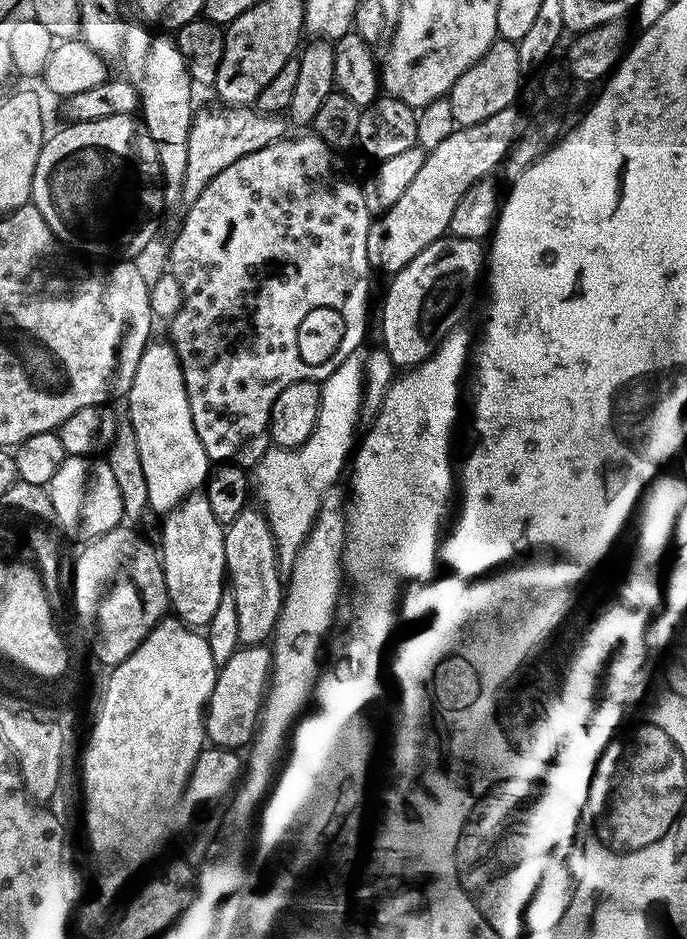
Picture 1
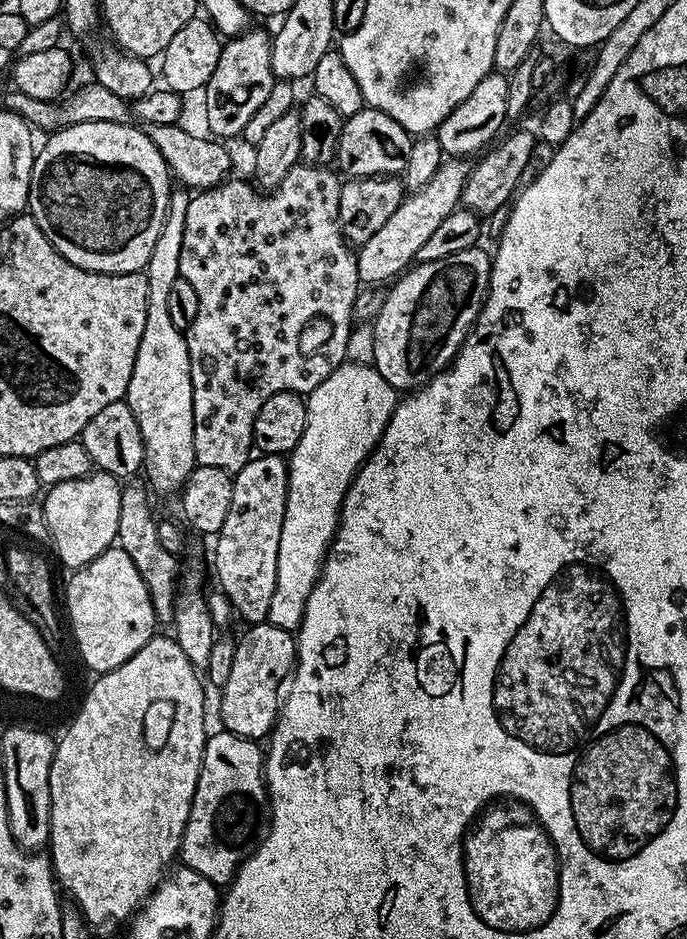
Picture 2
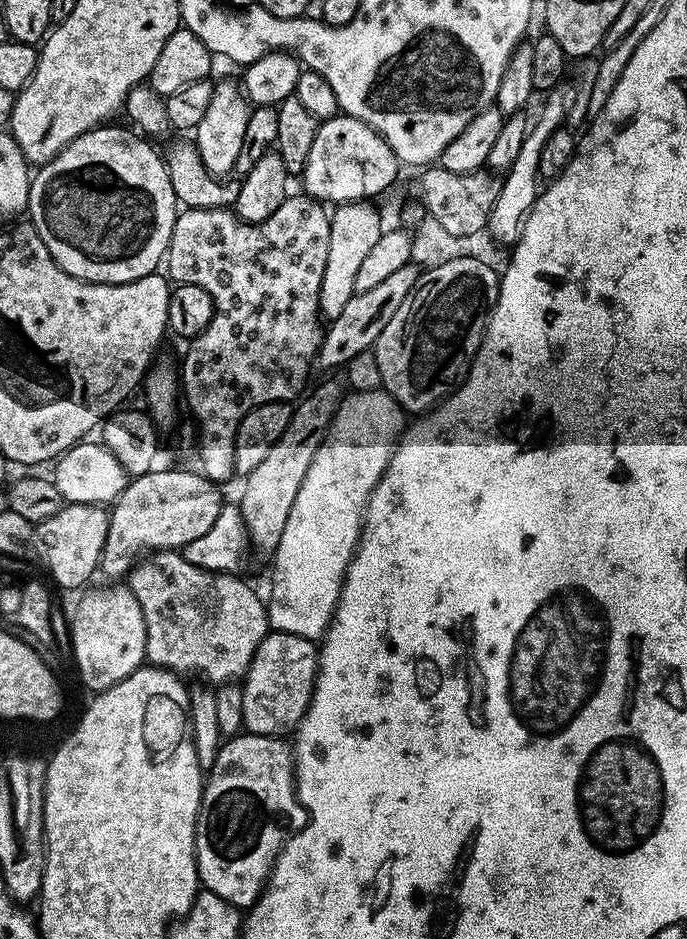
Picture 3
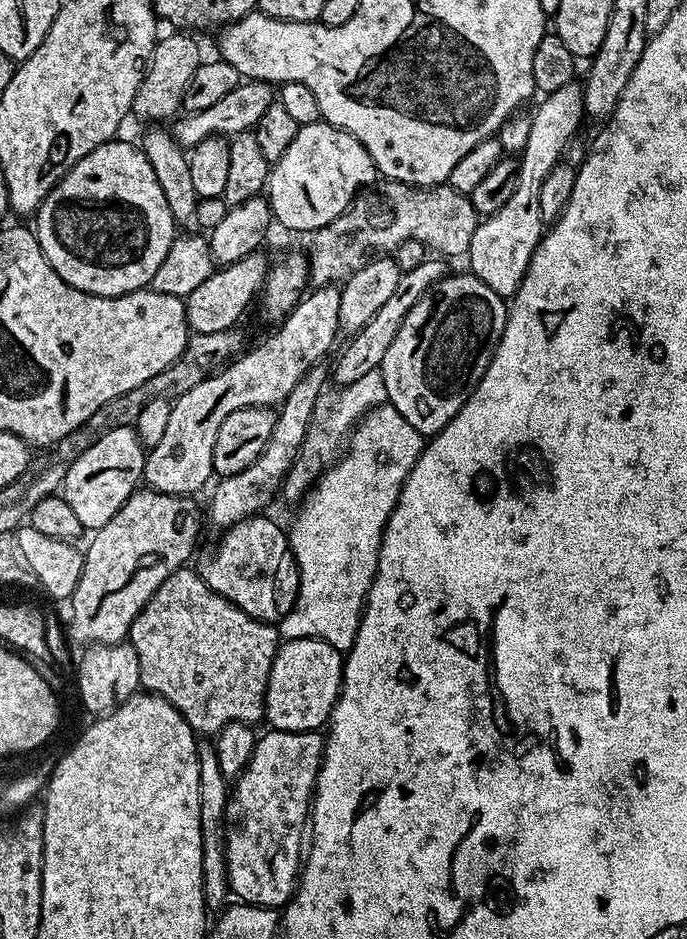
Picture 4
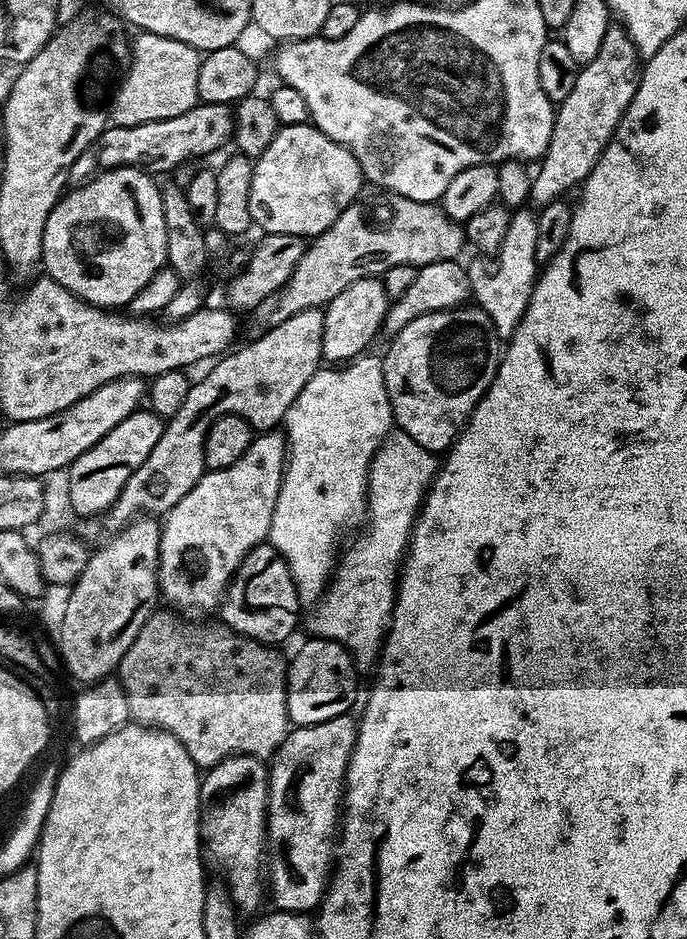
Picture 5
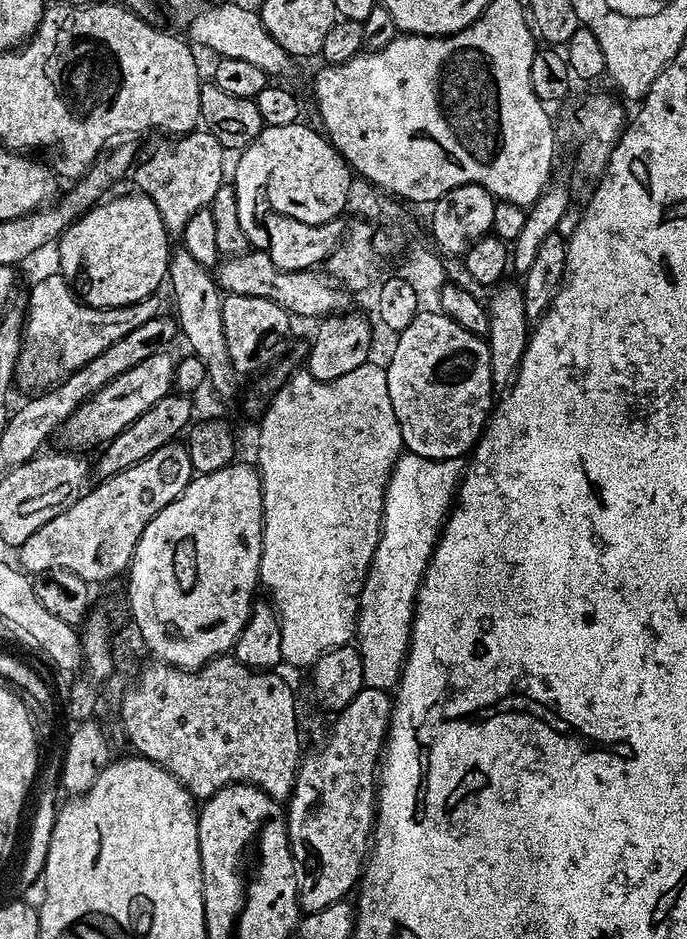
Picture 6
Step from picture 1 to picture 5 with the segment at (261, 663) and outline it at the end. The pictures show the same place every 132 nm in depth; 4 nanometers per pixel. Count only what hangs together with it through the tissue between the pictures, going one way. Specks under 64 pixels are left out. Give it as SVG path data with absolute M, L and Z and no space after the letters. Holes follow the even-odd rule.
M333 640L307 641L296 652L296 657L288 660L288 684L286 690L286 710L293 725L317 724L345 715L348 707L356 700L356 664L350 653Z

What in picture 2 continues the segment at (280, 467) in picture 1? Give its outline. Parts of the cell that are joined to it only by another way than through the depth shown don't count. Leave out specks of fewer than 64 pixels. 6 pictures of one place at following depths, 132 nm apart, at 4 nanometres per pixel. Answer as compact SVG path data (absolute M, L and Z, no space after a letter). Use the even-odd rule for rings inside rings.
M345 362L339 364L330 375L320 383L313 392L307 393L306 403L309 409L308 421L306 422L306 430L302 430L302 438L298 442L298 446L294 446L294 450L287 457L288 462L288 493L286 494L286 514L282 518L282 538L278 538L278 582L274 582L274 595L270 602L270 614L267 623L278 626L282 630L295 633L300 627L304 611L306 610L306 602L310 598L310 590L314 590L316 580L320 576L320 566L324 562L324 557L328 554L328 547L331 546L336 535L336 526L340 519L340 508L344 504L344 499L348 493L348 487L352 485L352 480L356 476L356 471L364 464L364 459L370 455L376 448L376 443L382 438L382 434L386 430L386 426L390 422L390 418L394 414L398 403L397 389L390 386L390 382L386 382L386 378L382 378L382 374L378 374L378 370L371 363L351 364ZM316 408L332 408L332 412L316 412Z

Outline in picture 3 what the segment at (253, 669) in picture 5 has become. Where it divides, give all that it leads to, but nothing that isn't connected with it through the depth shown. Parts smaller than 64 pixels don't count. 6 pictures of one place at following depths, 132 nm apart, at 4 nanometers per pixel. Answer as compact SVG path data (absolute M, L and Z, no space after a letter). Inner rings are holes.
M176 550L145 555L128 573L126 584L132 589L134 598L138 598L138 606L142 606L142 618L146 622L144 655L147 663L177 674L204 672L203 679L212 686L236 682L244 677L254 658L254 650L258 650L270 629L267 603L240 578L231 572L211 572L194 566Z

